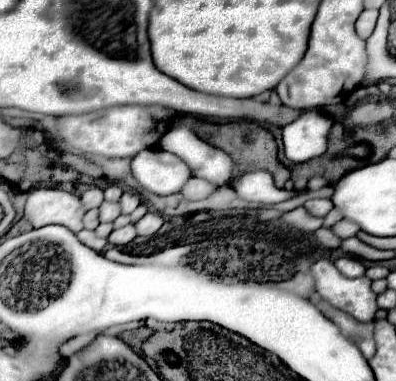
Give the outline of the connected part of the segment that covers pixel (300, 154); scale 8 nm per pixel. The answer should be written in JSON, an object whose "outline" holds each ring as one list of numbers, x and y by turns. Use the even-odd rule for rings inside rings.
{"outline":[[305,111,295,123,285,127,285,143,297,143,297,163,305,163,327,151,329,129,329,119,319,111]]}

